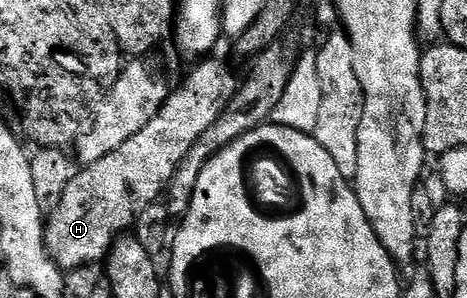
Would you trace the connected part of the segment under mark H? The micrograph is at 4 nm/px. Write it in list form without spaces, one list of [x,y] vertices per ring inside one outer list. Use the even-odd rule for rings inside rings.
[[[203,58],[199,67],[191,69],[190,76],[175,91],[173,88],[167,94],[166,102],[156,117],[152,117],[152,121],[148,121],[148,125],[144,125],[136,137],[124,141],[120,149],[112,149],[108,157],[100,157],[100,161],[87,163],[75,170],[72,181],[68,181],[68,189],[64,189],[60,197],[60,205],[56,205],[56,209],[49,212],[45,220],[46,248],[52,262],[63,272],[89,263],[102,263],[109,256],[116,240],[125,232],[122,230],[125,227],[133,228],[142,210],[163,198],[166,188],[170,186],[170,179],[176,173],[180,161],[184,161],[188,149],[192,149],[192,145],[200,141],[204,129],[208,129],[208,125],[212,125],[220,113],[224,113],[228,101],[232,101],[238,92],[240,79],[234,76],[234,71],[228,64],[214,58]]]

